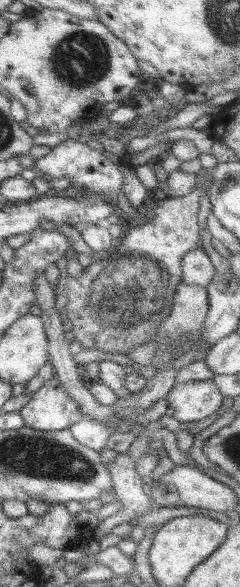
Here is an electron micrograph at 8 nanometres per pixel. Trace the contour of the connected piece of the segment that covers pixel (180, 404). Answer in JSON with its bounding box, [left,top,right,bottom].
[165,381,223,424]

